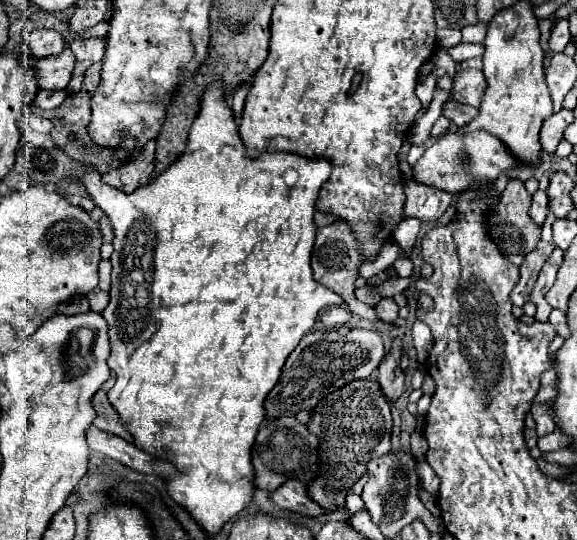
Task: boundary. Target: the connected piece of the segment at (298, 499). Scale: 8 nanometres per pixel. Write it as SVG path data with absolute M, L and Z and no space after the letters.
M289 479L287 483L283 483L283 487L279 487L277 491L271 493L271 499L277 507L293 511L293 513L301 513L301 515L309 515L309 517L319 517L319 515L327 513L327 509L317 505L307 495L307 487L303 483L299 483L297 479Z

